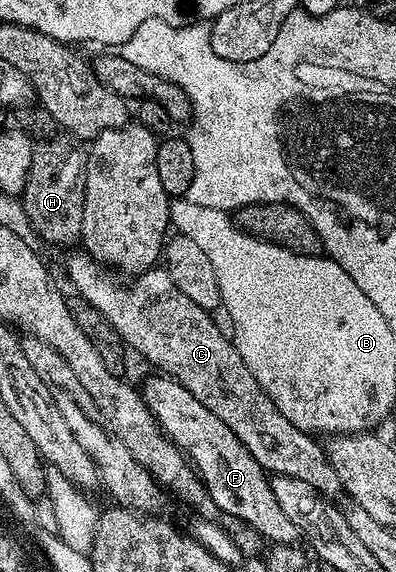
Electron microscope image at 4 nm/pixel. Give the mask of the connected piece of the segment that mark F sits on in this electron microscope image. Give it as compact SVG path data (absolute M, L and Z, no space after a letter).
M167 374L152 375L156 376L150 377L142 387L144 401L148 403L165 436L188 457L217 509L225 512L225 517L249 524L265 541L272 540L268 542L273 545L296 544L302 536L300 528L290 520L282 506L278 506L269 473L252 457L238 434L234 434L234 430L230 430L230 426L226 426L218 414L206 410L206 406L202 406L202 402L198 402L198 398L194 398L186 386Z

